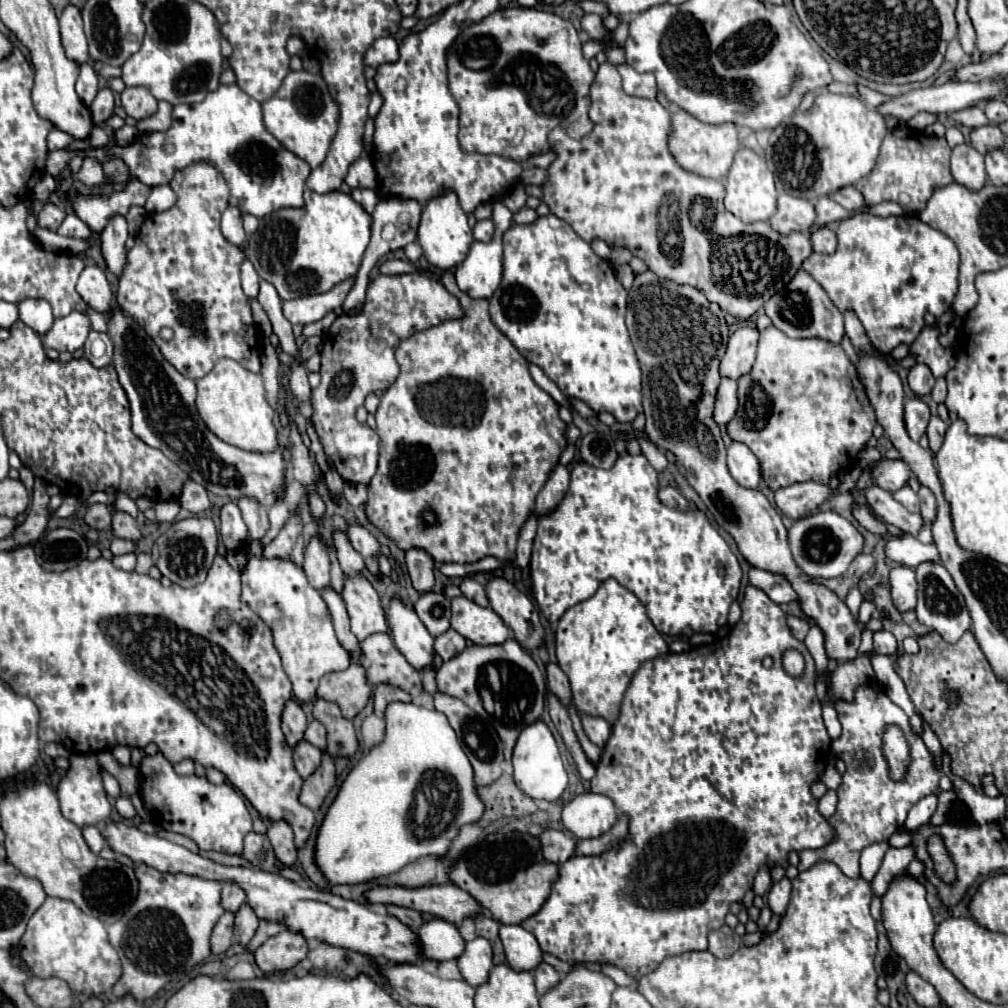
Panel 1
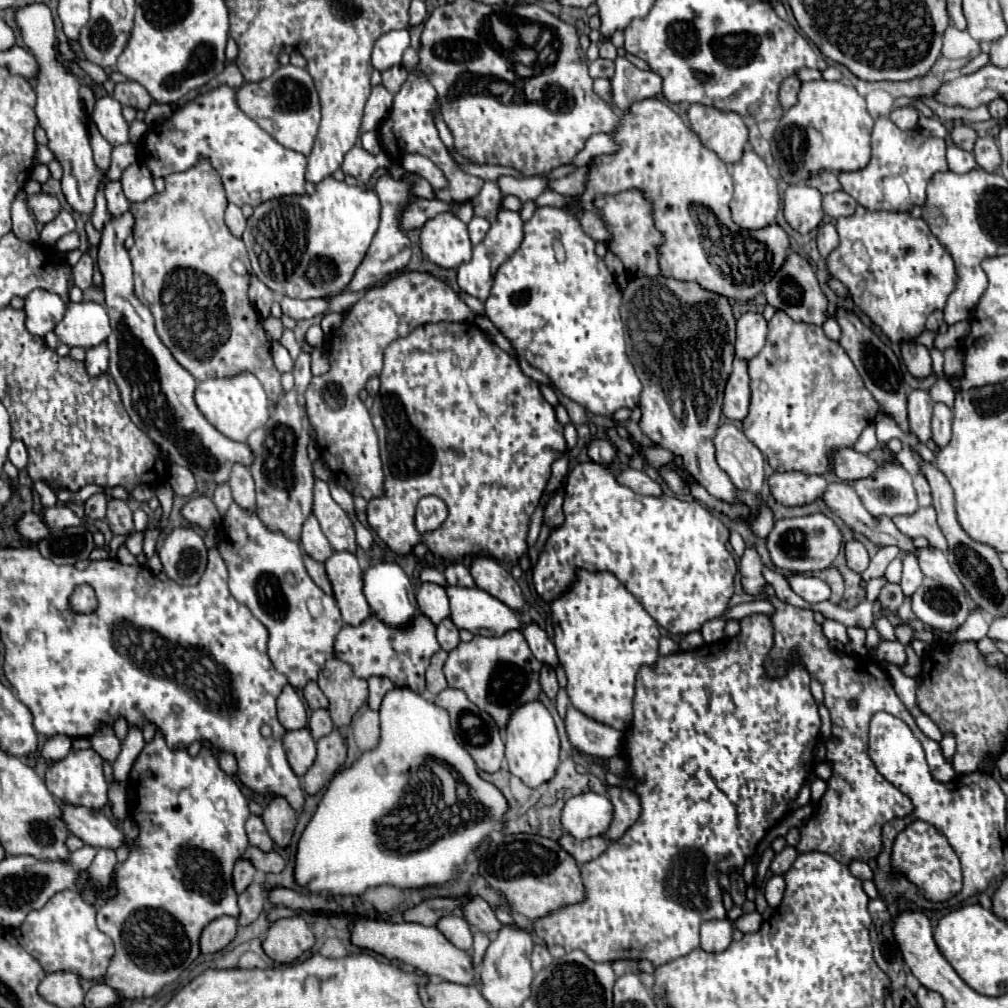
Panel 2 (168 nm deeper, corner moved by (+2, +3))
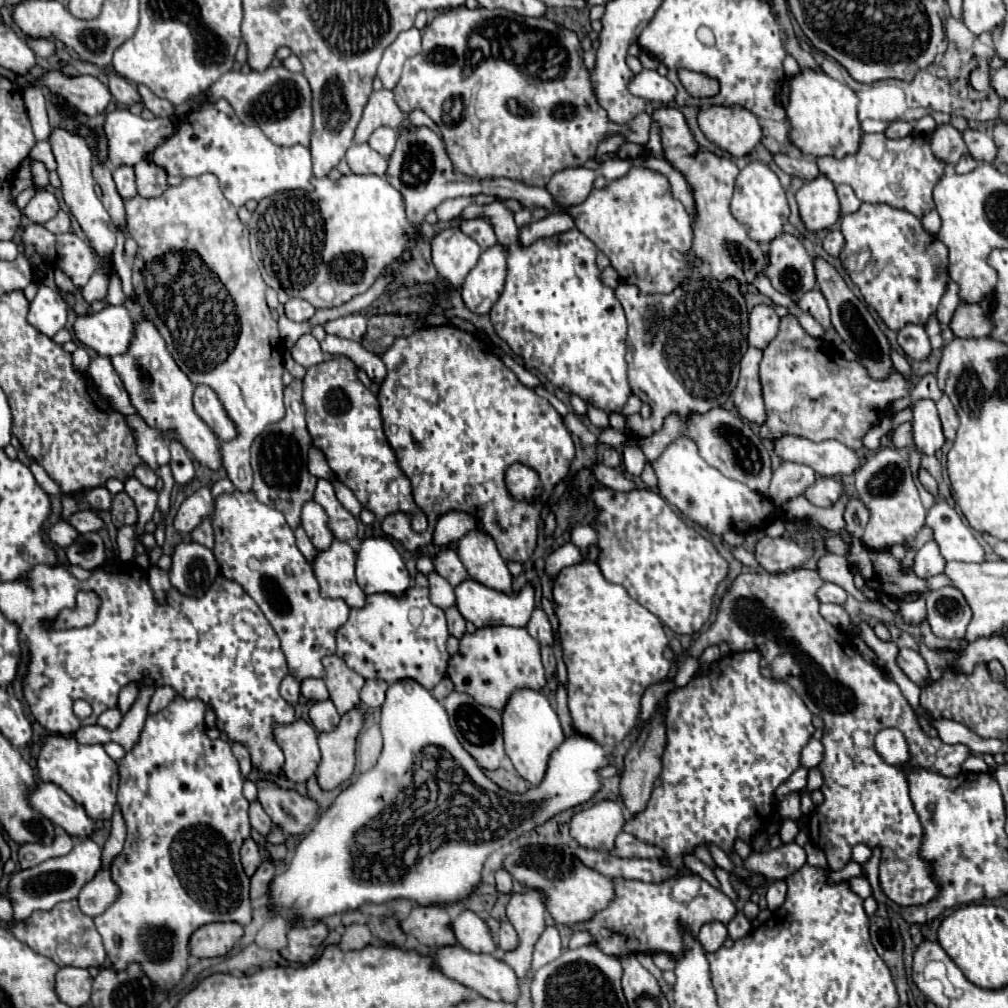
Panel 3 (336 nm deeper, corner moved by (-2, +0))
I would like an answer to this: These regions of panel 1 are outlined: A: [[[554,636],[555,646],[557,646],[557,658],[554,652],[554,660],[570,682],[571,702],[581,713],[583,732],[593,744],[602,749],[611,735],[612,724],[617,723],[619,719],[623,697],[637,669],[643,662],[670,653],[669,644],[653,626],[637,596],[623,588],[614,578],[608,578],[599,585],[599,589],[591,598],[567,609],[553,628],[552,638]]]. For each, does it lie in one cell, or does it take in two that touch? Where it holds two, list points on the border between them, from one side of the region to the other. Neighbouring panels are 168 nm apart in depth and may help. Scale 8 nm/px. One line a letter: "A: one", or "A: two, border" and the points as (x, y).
A: two, border (581, 714), (584, 712), (600, 716), (611, 724)

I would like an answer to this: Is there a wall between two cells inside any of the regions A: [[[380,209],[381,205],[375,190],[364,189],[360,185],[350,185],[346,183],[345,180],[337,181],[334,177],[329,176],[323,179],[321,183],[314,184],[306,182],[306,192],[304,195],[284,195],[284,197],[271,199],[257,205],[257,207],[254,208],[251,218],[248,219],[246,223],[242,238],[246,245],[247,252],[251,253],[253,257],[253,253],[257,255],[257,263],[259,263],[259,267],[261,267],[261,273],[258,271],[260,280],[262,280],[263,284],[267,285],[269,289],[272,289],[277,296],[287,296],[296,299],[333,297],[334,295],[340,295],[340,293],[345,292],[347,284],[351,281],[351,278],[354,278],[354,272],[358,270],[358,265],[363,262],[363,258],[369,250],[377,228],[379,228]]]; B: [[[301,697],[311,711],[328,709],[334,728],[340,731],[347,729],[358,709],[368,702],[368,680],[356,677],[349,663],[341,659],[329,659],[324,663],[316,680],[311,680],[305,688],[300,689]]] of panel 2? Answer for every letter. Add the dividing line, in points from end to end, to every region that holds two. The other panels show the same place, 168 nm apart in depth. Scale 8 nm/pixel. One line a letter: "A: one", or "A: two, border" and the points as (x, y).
A: one
B: two, border (316, 680), (318, 688), (328, 701), (328, 708)

